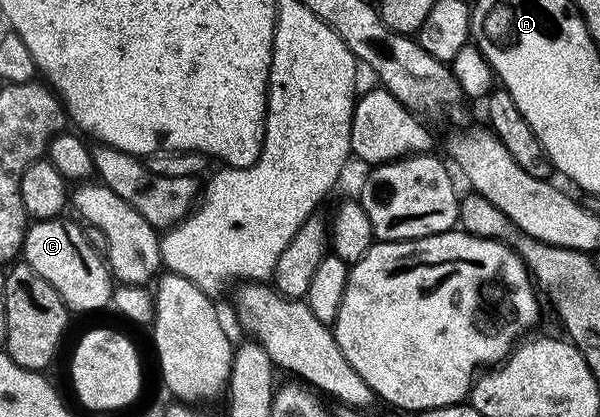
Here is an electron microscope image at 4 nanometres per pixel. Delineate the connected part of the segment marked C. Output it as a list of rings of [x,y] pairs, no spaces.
[[[66,220],[34,221],[26,230],[26,238],[22,240],[21,256],[25,264],[30,265],[36,275],[40,275],[40,279],[48,279],[48,283],[52,283],[67,310],[94,313],[111,304],[111,272],[107,262],[96,255],[96,251],[92,251],[92,243],[84,239],[83,226],[77,220]]]

